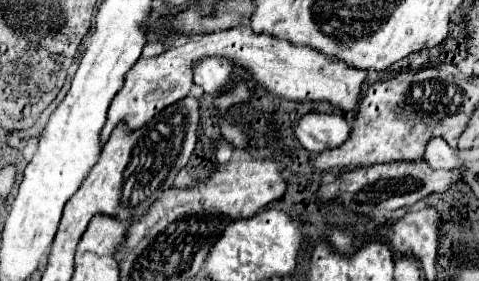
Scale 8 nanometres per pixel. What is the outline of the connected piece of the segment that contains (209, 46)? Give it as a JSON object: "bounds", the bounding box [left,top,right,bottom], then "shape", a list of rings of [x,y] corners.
{"bounds":[101,26,367,142],"shape":[[[235,26],[235,30],[219,30],[215,34],[205,34],[195,40],[189,40],[179,48],[169,48],[157,58],[141,58],[125,74],[125,84],[115,94],[109,106],[101,142],[107,142],[111,130],[117,124],[125,122],[129,130],[139,130],[163,108],[183,100],[189,88],[193,86],[193,64],[199,62],[199,58],[207,58],[211,54],[223,56],[229,62],[237,64],[247,74],[251,74],[257,84],[265,86],[269,92],[281,98],[299,102],[323,100],[331,102],[341,110],[355,110],[359,102],[361,84],[367,78],[365,70],[355,70],[339,62],[337,58],[327,58],[325,54],[319,54],[319,50],[311,50],[309,46],[295,46],[271,34],[255,34],[251,26]]]}

